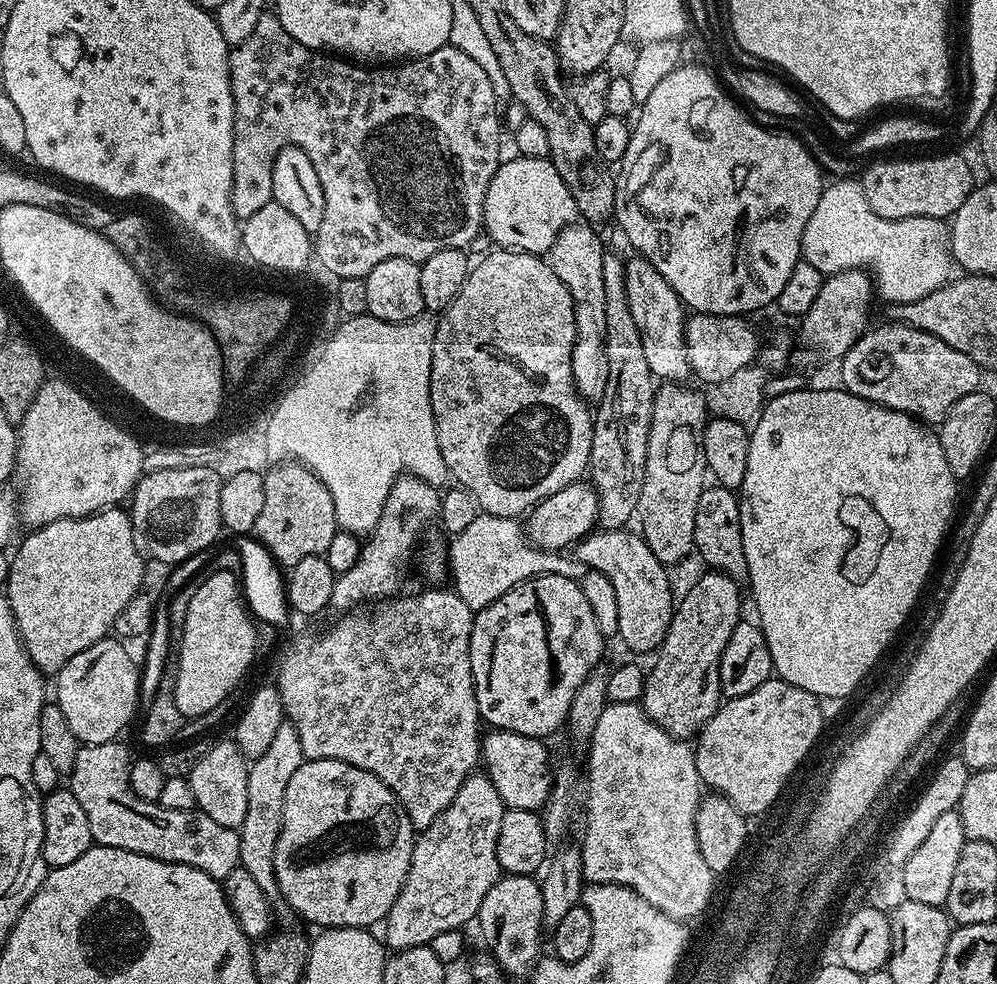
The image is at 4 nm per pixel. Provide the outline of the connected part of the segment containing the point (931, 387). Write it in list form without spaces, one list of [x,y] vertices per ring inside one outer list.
[[[884,322],[881,328],[874,328],[865,331],[839,361],[839,383],[844,391],[915,416],[929,426],[938,426],[946,414],[950,414],[950,406],[954,406],[958,398],[966,398],[966,394],[981,387],[981,368],[966,358],[962,350],[946,346],[942,338],[934,338],[934,334],[926,334],[910,324]]]

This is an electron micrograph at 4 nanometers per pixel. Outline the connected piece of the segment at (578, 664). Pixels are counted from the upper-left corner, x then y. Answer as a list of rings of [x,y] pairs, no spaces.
[[[550,574],[549,576],[535,576],[532,580],[527,580],[510,590],[506,590],[506,594],[502,594],[502,598],[490,602],[490,606],[479,609],[472,617],[470,670],[474,678],[474,694],[478,698],[481,721],[492,730],[526,734],[537,738],[548,738],[551,732],[558,731],[560,727],[563,729],[570,706],[574,702],[574,696],[578,694],[582,682],[586,682],[586,678],[595,668],[601,667],[603,660],[600,659],[604,656],[604,644],[606,644],[606,637],[602,634],[602,630],[598,630],[598,622],[595,620],[592,611],[590,611],[590,605],[586,603],[586,598],[582,595],[582,590],[577,581],[562,578],[558,574]]]

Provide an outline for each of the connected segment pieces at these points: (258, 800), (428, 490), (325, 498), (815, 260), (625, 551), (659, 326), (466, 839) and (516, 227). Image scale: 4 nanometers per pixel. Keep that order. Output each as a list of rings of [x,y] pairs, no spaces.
[[[290,722],[278,726],[278,734],[266,751],[248,765],[246,778],[246,818],[238,829],[240,833],[240,867],[245,868],[254,882],[262,888],[262,894],[276,902],[281,899],[280,887],[276,881],[274,870],[274,846],[278,842],[278,834],[282,830],[284,803],[286,802],[286,786],[290,786],[290,778],[304,764],[302,742],[298,742],[298,730]]]
[[[407,474],[399,476],[394,482],[390,494],[382,506],[382,514],[378,518],[376,525],[373,526],[370,535],[363,541],[360,556],[354,562],[354,566],[350,566],[350,570],[337,575],[331,602],[331,607],[333,609],[337,608],[337,613],[349,613],[352,609],[355,609],[352,608],[355,604],[364,604],[367,600],[383,602],[395,597],[403,589],[400,587],[403,586],[404,579],[408,576],[408,567],[412,564],[412,555],[415,554],[416,547],[419,546],[420,539],[424,536],[424,531],[431,524],[435,525],[440,518],[440,498],[442,492],[439,487],[436,489],[432,483],[431,479],[423,480],[417,476],[409,476]]]
[[[285,460],[271,467],[264,472],[266,495],[254,536],[280,566],[289,569],[302,562],[302,558],[322,556],[330,550],[330,542],[334,542],[338,531],[334,498],[330,498],[330,490],[305,464]]]
[[[852,178],[833,179],[822,190],[822,198],[818,198],[818,207],[810,214],[810,222],[806,222],[806,230],[802,234],[800,250],[802,259],[810,262],[825,277],[833,276],[836,272],[845,272],[851,268],[867,270],[877,293],[880,292],[892,304],[909,304],[918,298],[926,298],[934,290],[947,284],[953,275],[954,261],[950,255],[950,230],[945,221],[938,218],[902,218],[891,220],[882,218],[870,210],[866,202],[866,194],[859,183]]]
[[[610,528],[601,531],[601,536],[589,534],[579,541],[574,548],[575,559],[581,560],[583,564],[594,572],[606,574],[614,586],[614,595],[618,598],[618,630],[616,636],[632,652],[655,653],[660,643],[666,638],[670,630],[670,622],[674,611],[674,596],[672,600],[672,584],[668,581],[669,569],[658,558],[654,558],[654,550],[646,546],[643,536],[635,531]]]
[[[639,254],[629,255],[624,262],[626,274],[626,302],[630,302],[630,315],[642,334],[642,351],[646,353],[646,362],[653,377],[660,382],[684,382],[692,372],[686,354],[684,326],[686,323],[686,306],[678,298],[674,286],[654,270],[654,266]]]
[[[473,774],[467,776],[462,782],[458,794],[454,794],[454,802],[450,802],[450,806],[446,806],[446,810],[442,810],[442,814],[438,814],[438,818],[434,818],[434,822],[430,822],[430,826],[425,832],[417,835],[414,854],[410,858],[410,870],[406,874],[406,882],[402,886],[398,898],[394,898],[394,906],[390,906],[387,916],[382,921],[382,929],[384,928],[382,940],[392,952],[401,952],[407,948],[422,946],[423,944],[431,945],[432,940],[438,938],[438,934],[446,934],[446,930],[454,930],[455,928],[463,929],[464,924],[470,923],[471,920],[473,923],[479,917],[482,898],[486,898],[490,886],[494,886],[494,882],[499,880],[502,875],[498,862],[498,830],[502,830],[502,818],[505,811],[502,798],[498,798],[498,790],[494,790],[494,782],[490,782],[490,778],[486,774]]]
[[[513,155],[513,160],[505,159],[498,166],[494,178],[490,178],[490,186],[486,190],[484,199],[484,222],[483,231],[493,240],[493,245],[504,250],[518,252],[530,252],[533,254],[547,253],[552,247],[554,238],[569,224],[577,219],[576,203],[558,170],[554,170],[552,161],[542,158],[526,158],[525,156]]]

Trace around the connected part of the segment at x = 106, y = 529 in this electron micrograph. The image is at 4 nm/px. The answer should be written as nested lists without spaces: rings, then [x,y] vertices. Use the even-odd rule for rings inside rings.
[[[113,506],[93,512],[91,516],[71,516],[44,524],[29,531],[29,536],[19,541],[16,556],[14,552],[11,557],[6,585],[10,610],[25,650],[45,674],[60,672],[74,654],[82,654],[82,650],[94,646],[94,642],[105,639],[112,632],[114,618],[122,614],[126,602],[143,589],[140,587],[144,584],[145,557],[136,531],[132,529],[131,515],[122,509]]]

